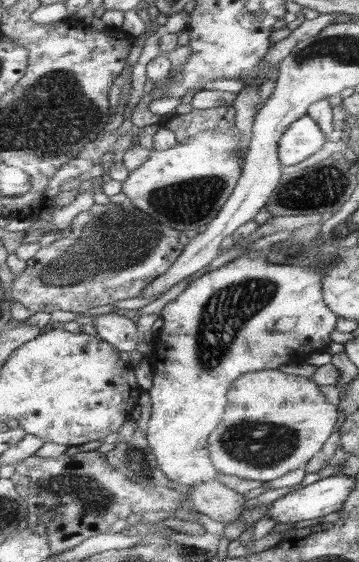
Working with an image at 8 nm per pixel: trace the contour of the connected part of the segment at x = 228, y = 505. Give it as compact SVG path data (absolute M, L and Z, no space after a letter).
M209 481L197 484L189 489L191 509L196 510L209 518L219 521L224 525L233 523L241 517L248 499L231 487Z

